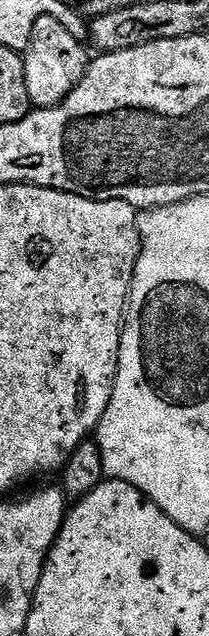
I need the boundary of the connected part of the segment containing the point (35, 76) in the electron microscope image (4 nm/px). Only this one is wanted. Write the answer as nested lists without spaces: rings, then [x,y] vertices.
[[[39,18],[35,22],[33,37],[29,48],[24,52],[25,73],[27,74],[27,94],[30,105],[34,109],[59,106],[67,94],[85,77],[85,71],[89,69],[91,56],[85,53],[86,45],[59,22],[59,18]]]

